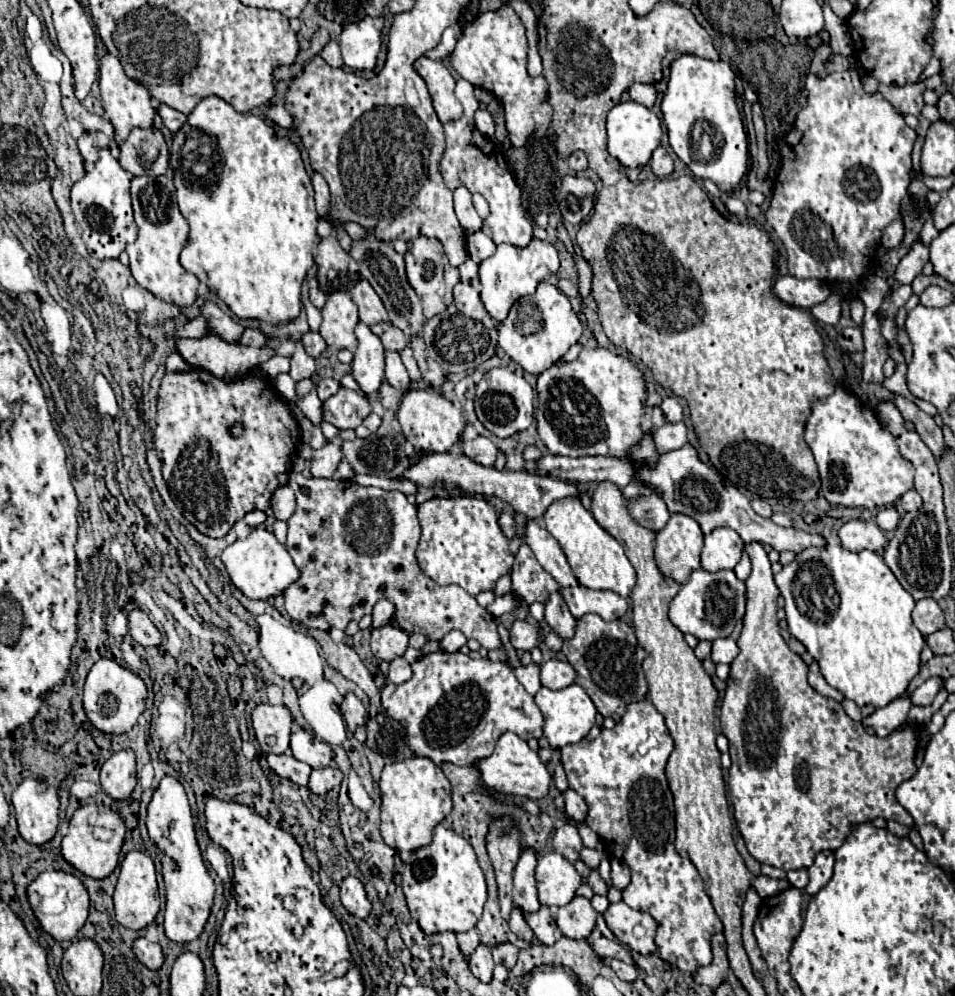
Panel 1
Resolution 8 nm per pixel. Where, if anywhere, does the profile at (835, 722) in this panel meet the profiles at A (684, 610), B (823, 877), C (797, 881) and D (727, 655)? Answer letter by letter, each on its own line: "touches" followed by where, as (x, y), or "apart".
A: touches (746, 600)
B: touches (817, 854)
C: touches (796, 868)
D: touches (738, 651)

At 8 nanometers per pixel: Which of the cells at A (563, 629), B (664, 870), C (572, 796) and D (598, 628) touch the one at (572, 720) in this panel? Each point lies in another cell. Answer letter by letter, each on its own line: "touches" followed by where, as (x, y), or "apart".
A: apart
B: touches (572, 742)
C: apart
D: touches (588, 695)

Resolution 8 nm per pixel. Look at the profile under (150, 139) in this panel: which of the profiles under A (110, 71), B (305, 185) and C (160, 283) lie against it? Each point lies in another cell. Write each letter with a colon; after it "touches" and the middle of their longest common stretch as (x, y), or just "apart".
A: touches (140, 128)
B: touches (169, 155)
C: touches (148, 176)

